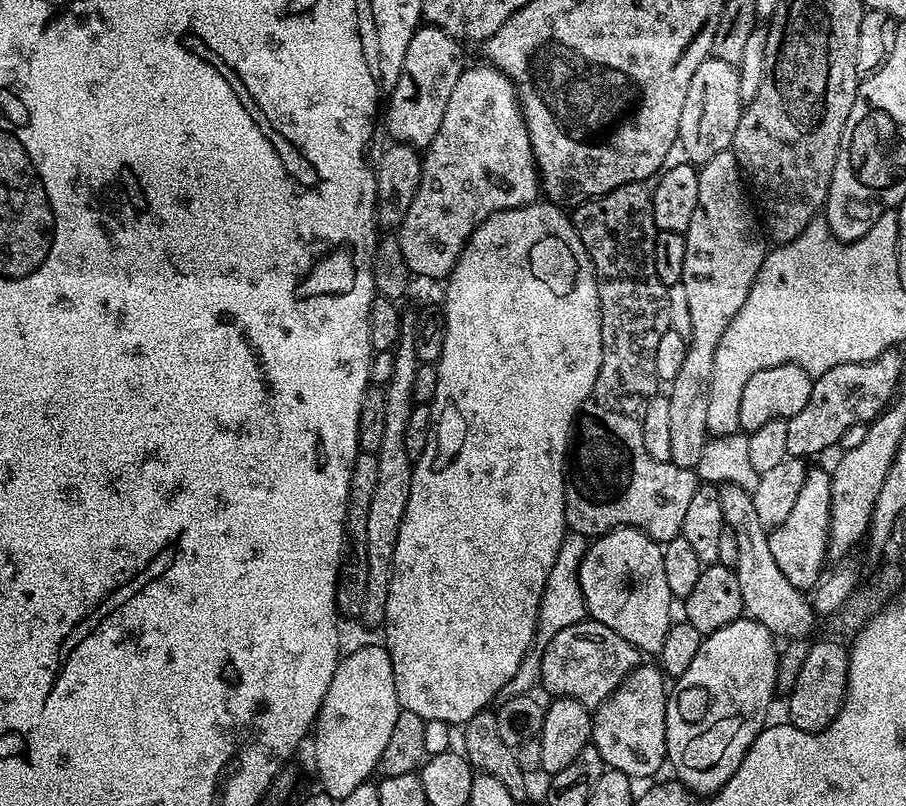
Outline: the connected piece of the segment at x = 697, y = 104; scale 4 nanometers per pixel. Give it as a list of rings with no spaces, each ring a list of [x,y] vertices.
[[[715,58],[704,60],[702,66],[694,70],[694,78],[690,78],[690,86],[686,90],[682,118],[678,121],[679,140],[686,150],[686,158],[693,165],[710,162],[714,154],[731,149],[734,130],[738,130],[740,114],[746,107],[742,102],[742,94],[738,94],[739,81],[740,70],[737,65]]]

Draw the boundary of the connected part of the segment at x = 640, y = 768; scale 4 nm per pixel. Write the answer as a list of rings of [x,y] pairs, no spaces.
[[[641,663],[592,712],[591,744],[598,754],[602,754],[608,768],[617,768],[630,778],[654,775],[660,767],[665,767],[668,755],[666,710],[669,689],[664,688],[664,672],[652,664]]]

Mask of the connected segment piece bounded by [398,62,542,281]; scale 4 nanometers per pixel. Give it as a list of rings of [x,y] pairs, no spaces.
[[[487,62],[476,64],[473,68],[472,65],[465,67],[464,73],[458,78],[458,86],[454,86],[454,91],[450,94],[450,102],[446,102],[446,114],[442,114],[442,126],[438,126],[438,134],[434,134],[430,147],[423,153],[422,178],[418,186],[418,194],[414,194],[414,202],[410,202],[410,210],[406,210],[406,218],[402,218],[398,229],[402,254],[406,257],[406,266],[412,271],[413,277],[429,276],[432,280],[443,281],[452,272],[452,267],[458,262],[462,250],[468,244],[468,239],[472,237],[474,230],[483,220],[490,218],[495,212],[531,204],[541,195],[541,192],[540,173],[536,171],[536,160],[532,156],[530,134],[524,115],[520,112],[520,99],[516,97],[516,88],[512,85],[512,79]]]

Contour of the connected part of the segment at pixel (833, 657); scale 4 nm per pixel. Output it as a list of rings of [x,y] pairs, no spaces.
[[[820,640],[813,643],[806,654],[806,662],[802,670],[798,670],[798,678],[794,682],[791,692],[787,693],[788,720],[797,732],[821,732],[840,712],[844,704],[844,695],[848,689],[848,654],[849,649],[844,648],[836,640]]]

